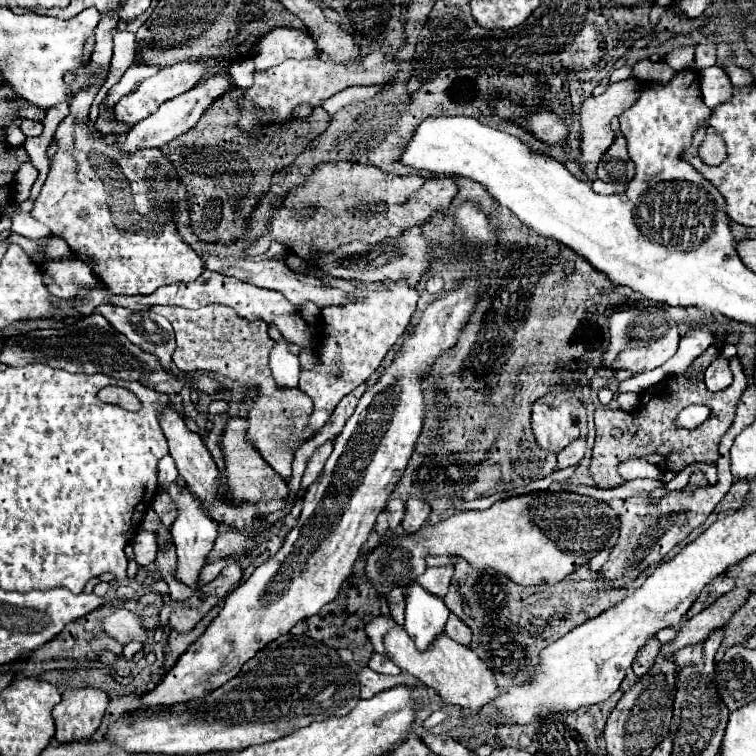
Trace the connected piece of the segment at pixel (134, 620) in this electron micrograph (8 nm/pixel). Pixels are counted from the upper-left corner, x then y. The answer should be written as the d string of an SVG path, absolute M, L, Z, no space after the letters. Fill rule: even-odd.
M117 608L111 616L103 618L103 630L109 638L117 640L119 644L127 644L131 640L139 640L139 642L147 640L147 634L139 616L125 608Z

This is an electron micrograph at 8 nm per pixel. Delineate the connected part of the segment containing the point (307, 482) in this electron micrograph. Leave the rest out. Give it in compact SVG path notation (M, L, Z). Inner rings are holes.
M327 442L327 444L323 444L321 448L315 450L315 454L313 454L313 458L309 460L309 464L307 464L307 468L305 468L305 474L303 474L303 482L301 482L301 488L303 488L303 490L307 490L307 488L317 480L317 476L321 474L323 466L325 466L329 454L331 454L331 450L333 450L333 442Z

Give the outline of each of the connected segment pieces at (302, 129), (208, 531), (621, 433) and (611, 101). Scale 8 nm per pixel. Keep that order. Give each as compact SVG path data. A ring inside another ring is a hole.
M241 88L225 92L189 132L163 146L165 156L177 168L179 180L187 184L191 226L205 242L229 244L243 236L245 218L269 190L271 174L291 164L327 128L329 120L323 108L315 108L307 118L289 120L285 128L273 128L273 132L261 132L261 136L241 136L237 132L237 96L241 96Z
M177 480L167 484L165 492L171 496L171 500L173 500L175 508L177 508L177 518L175 518L173 526L171 526L171 536L173 536L173 542L175 542L175 548L177 548L177 558L179 558L179 566L177 566L175 576L177 576L177 580L181 580L187 586L197 586L199 570L205 564L205 556L209 554L209 548L213 548L213 536L217 536L219 524L209 518L207 510L191 494L191 490L187 486L181 486Z
M709 346L689 368L689 372L681 376L669 376L655 384L653 388L647 388L641 394L639 406L631 412L623 410L603 410L599 408L595 412L595 426L597 426L597 438L593 446L593 460L591 460L591 476L595 480L595 486L599 488L613 488L623 484L623 478L617 474L617 464L633 458L633 456L645 456L651 464L657 464L661 470L673 470L679 472L685 466L693 462L705 462L715 464L719 458L719 440L725 436L729 426L735 420L735 410L741 394L747 388L747 380L741 368L739 358L731 358L731 372L733 372L733 386L727 388L727 392L709 392L703 382L691 384L687 382L687 376L691 372L703 372L715 358L717 350ZM687 404L705 404L709 406L711 414L709 418L695 430L677 430L673 428L673 416L685 408Z
M627 78L623 82L615 82L615 84L609 84L609 88L601 94L601 96L591 96L583 102L581 106L581 112L579 112L579 118L581 118L581 156L579 156L579 168L581 172L587 176L587 180L593 180L595 178L595 168L597 168L597 162L599 158L603 156L603 152L611 146L613 142L613 130L609 126L611 118L613 116L621 116L625 112L625 108L633 106L637 96L641 92L641 84L639 80L635 78Z

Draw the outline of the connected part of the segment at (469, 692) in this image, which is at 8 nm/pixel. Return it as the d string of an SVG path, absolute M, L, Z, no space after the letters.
M391 614L375 616L371 622L365 624L365 632L367 632L367 638L373 644L375 652L381 654L381 642L383 642L383 648L385 648L383 654L389 660L393 660L401 670L407 670L411 676L419 678L425 686L435 688L445 704L453 704L459 708L471 708L473 712L477 712L481 706L485 706L489 700L493 700L493 696L499 694L495 676L481 662L481 658L471 648L451 640L445 632L439 634L429 644L429 648L423 652L415 648L413 640L405 632L405 628L401 624L397 624Z

